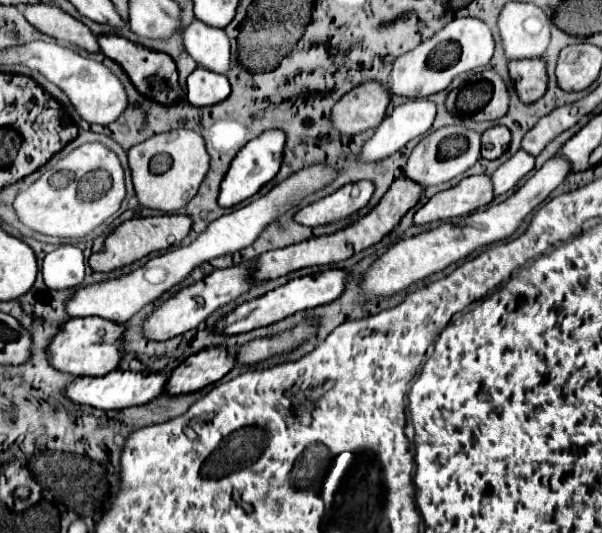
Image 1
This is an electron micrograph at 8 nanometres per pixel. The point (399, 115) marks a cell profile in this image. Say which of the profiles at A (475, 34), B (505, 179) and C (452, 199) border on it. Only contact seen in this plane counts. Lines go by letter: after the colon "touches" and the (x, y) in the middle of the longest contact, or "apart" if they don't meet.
A: touches (419, 98)
B: apart
C: apart

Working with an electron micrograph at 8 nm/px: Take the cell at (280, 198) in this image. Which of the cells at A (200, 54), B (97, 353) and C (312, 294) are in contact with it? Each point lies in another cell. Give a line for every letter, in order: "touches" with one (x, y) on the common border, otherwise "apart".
A: apart
B: touches (97, 317)
C: apart

